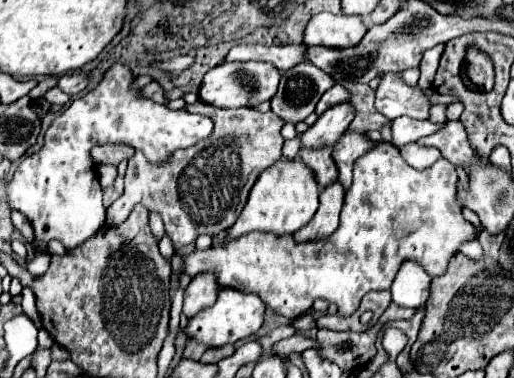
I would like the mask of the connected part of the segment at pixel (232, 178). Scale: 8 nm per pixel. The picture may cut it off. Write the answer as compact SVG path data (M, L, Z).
M203 101L185 105L185 109L209 115L215 123L213 137L189 149L179 149L165 165L149 165L143 153L135 153L129 159L125 173L125 191L106 211L106 223L119 227L139 201L149 211L161 215L165 233L171 237L175 249L181 249L199 237L199 221L217 221L217 233L229 229L239 217L253 183L269 165L281 159L283 147L283 137L279 133L283 125L273 111L213 109L213 105L205 105Z

